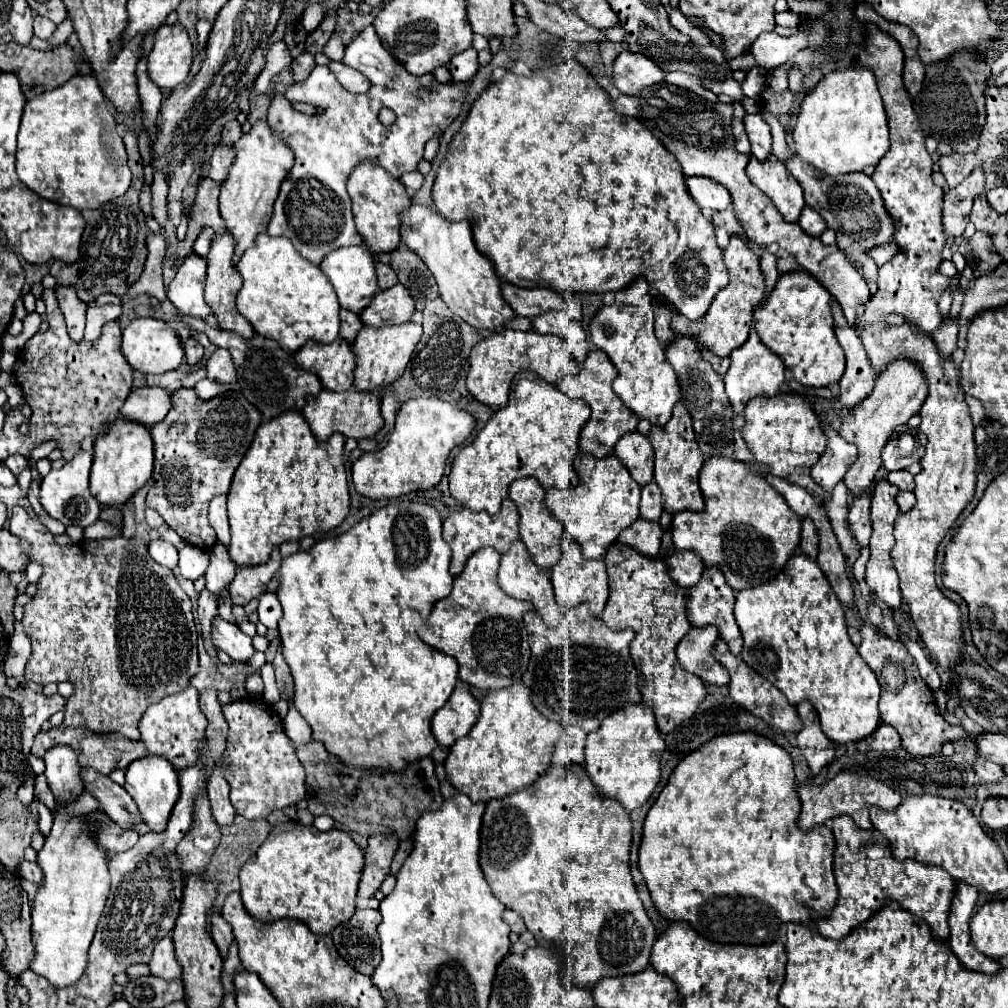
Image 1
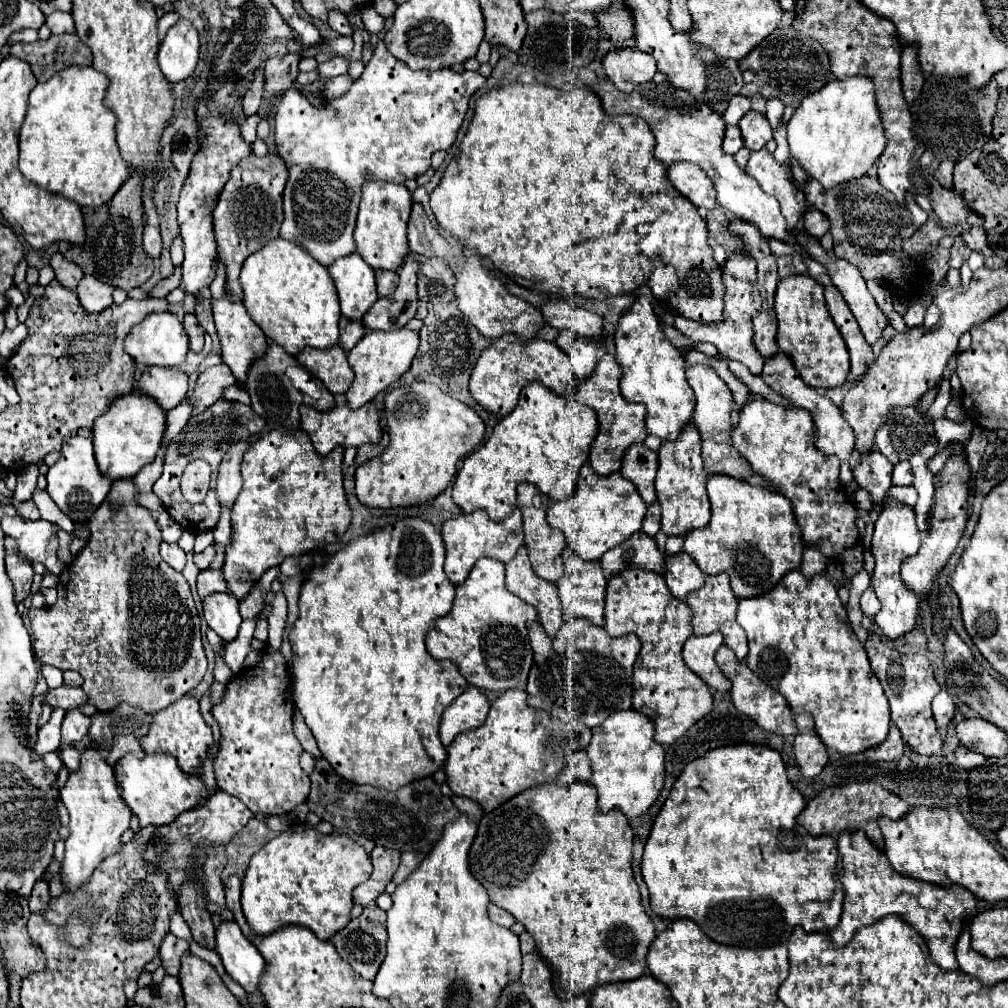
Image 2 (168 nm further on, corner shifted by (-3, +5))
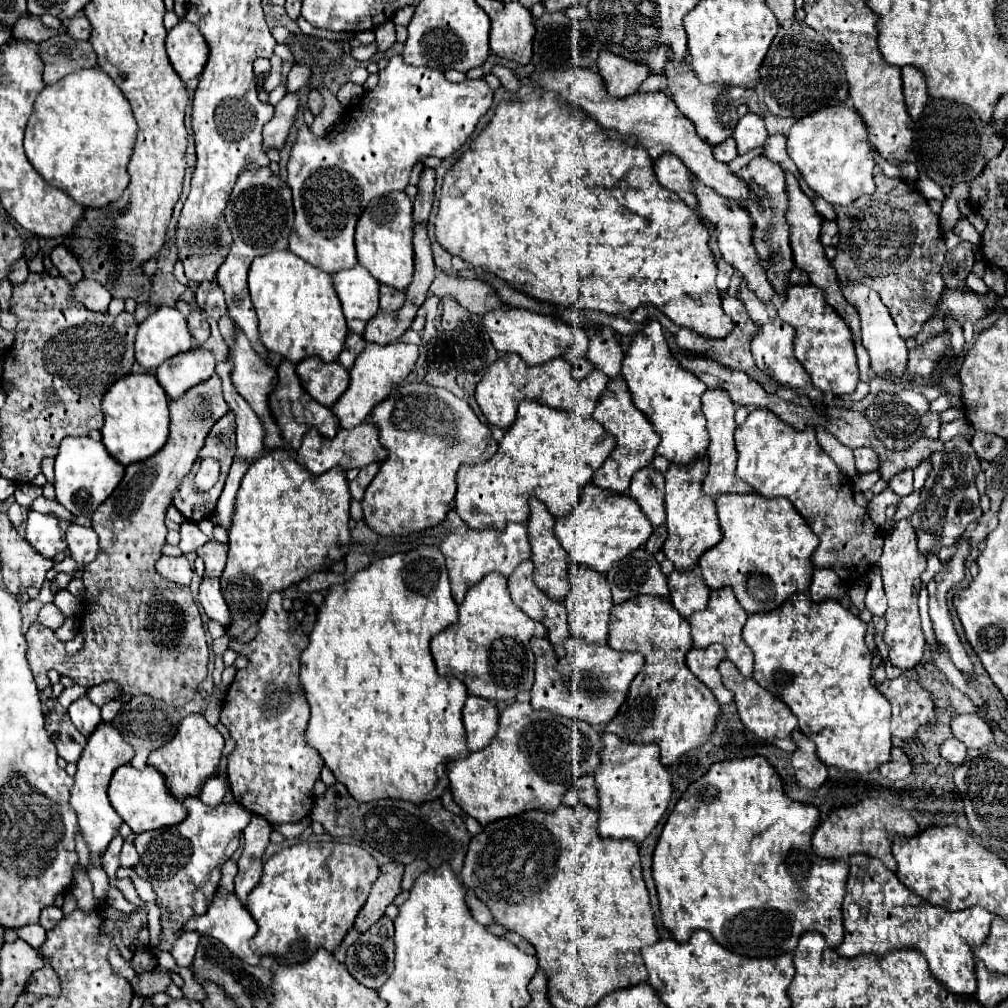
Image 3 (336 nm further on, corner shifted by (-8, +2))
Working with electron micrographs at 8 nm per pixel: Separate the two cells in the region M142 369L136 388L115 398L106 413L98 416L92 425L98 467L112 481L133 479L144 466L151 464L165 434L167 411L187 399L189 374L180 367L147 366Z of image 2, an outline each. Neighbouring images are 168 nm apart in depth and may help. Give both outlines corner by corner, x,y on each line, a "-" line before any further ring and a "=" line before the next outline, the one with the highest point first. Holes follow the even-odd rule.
147,366
137,381
136,388
152,397
164,411
171,411
187,399
188,375
180,367
=
137,388
118,396
106,413
98,416
92,425
92,441
100,472
110,480
133,479
140,470
151,464
167,425
167,411
152,397
144,395

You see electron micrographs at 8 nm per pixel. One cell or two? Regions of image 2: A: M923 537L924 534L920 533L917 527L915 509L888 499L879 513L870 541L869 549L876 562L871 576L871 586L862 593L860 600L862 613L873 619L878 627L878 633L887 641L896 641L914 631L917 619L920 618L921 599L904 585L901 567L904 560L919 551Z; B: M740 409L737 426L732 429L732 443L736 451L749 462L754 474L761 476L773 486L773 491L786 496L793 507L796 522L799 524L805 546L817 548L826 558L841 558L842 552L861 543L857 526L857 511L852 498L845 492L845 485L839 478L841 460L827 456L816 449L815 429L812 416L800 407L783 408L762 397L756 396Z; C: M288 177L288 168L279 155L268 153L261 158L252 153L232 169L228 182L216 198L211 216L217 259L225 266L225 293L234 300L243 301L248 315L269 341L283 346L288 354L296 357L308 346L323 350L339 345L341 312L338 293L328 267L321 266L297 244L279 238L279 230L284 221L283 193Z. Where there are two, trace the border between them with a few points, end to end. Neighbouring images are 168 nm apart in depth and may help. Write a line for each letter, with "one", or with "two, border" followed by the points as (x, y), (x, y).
A: two, border (871, 586), (880, 604), (873, 618)
B: one
C: two, border (278, 237), (268, 241), (242, 263), (238, 280), (242, 289), (243, 300)

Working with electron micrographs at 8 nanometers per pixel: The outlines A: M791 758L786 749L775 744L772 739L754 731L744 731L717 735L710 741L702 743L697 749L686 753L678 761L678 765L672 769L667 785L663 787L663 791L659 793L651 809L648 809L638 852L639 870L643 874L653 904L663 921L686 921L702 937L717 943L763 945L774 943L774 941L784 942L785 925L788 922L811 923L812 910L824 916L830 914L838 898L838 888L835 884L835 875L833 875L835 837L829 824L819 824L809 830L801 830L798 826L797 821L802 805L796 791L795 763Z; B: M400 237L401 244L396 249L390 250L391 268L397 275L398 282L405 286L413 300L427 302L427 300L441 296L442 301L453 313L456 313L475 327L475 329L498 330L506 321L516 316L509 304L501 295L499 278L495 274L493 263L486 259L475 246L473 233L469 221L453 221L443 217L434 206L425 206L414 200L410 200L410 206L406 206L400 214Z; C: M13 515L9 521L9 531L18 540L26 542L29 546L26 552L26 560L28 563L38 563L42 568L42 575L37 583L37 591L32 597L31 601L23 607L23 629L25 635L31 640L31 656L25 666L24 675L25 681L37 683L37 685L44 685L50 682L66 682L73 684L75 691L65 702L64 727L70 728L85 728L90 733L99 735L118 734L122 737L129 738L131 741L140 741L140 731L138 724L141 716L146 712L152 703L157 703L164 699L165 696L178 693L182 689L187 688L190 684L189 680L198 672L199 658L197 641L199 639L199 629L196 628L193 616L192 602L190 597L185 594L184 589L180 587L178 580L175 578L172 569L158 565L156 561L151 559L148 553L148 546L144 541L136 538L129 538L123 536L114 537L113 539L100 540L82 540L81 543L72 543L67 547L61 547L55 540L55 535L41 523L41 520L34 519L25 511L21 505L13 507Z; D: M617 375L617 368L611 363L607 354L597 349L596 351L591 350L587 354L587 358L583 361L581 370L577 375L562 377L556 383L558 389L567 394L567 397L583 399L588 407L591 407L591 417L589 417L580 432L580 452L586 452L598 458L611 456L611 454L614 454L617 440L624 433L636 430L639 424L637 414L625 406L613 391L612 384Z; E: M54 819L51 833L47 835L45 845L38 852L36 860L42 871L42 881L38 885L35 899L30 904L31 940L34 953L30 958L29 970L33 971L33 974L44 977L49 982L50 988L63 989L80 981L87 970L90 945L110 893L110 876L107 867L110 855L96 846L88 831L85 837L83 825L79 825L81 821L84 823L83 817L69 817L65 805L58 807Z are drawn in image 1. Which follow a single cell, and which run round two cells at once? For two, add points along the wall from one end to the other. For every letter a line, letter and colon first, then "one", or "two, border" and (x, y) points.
A: one
B: two, border (401, 243), (422, 259), (434, 278), (439, 295)
C: one
D: one
E: one

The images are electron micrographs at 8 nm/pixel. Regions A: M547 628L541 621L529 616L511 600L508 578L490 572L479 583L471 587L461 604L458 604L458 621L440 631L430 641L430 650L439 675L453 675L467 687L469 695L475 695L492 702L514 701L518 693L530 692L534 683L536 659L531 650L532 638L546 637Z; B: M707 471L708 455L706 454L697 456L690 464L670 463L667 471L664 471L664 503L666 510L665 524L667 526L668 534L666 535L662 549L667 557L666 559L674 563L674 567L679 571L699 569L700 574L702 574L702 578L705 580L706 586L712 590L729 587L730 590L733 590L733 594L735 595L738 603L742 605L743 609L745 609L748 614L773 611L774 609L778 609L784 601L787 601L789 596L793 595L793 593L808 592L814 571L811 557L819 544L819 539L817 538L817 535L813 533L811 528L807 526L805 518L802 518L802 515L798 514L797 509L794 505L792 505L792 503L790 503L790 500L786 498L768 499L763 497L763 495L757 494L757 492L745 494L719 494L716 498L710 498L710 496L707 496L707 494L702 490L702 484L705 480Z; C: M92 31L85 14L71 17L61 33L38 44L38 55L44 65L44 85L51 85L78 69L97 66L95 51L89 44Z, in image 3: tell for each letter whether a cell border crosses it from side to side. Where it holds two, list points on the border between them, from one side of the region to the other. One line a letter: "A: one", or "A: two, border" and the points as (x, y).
A: one
B: two, border (715, 498), (714, 505), (721, 538), (700, 556), (696, 563), (697, 568)
C: two, border (64, 28), (73, 38), (87, 40)

